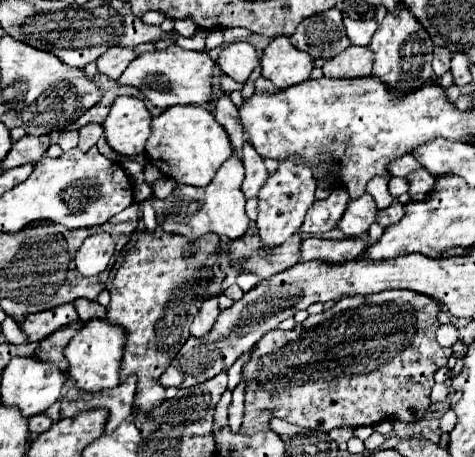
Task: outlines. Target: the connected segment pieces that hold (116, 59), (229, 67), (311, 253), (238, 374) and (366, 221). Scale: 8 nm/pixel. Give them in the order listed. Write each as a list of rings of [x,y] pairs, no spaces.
[[[108,48],[108,52],[104,52],[104,56],[96,60],[96,66],[100,74],[116,80],[134,58],[136,54],[132,52],[132,48]]]
[[[234,42],[226,46],[216,62],[220,64],[224,74],[228,74],[240,84],[244,84],[250,78],[252,70],[260,64],[256,48],[248,42]]]
[[[306,238],[300,246],[298,262],[320,260],[326,264],[342,264],[348,260],[356,260],[364,248],[366,248],[366,242],[360,238],[346,238],[346,240]]]
[[[248,350],[244,356],[240,356],[240,360],[236,360],[232,368],[228,368],[228,388],[230,390],[242,380],[242,370],[244,370],[244,364],[250,360],[250,356],[252,356],[252,350]]]
[[[364,194],[348,204],[338,228],[346,236],[360,236],[376,222],[376,216],[378,216],[378,208],[374,198],[370,194]]]

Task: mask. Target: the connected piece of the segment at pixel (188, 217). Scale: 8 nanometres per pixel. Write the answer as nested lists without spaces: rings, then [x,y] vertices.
[[[232,156],[218,168],[214,180],[208,186],[204,186],[204,188],[178,186],[168,198],[156,200],[154,210],[156,210],[158,224],[166,232],[182,234],[188,240],[196,240],[206,232],[216,232],[218,236],[226,236],[226,238],[232,238],[232,240],[244,236],[250,220],[244,212],[246,198],[244,198],[244,192],[240,188],[242,180],[244,180],[242,160],[238,156]]]

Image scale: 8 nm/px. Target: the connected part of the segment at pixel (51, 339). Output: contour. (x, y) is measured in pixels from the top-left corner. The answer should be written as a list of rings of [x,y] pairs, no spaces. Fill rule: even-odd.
[[[78,320],[76,324],[68,326],[68,328],[58,328],[56,332],[52,332],[52,336],[46,336],[42,342],[40,342],[40,348],[36,352],[36,356],[40,360],[50,360],[54,362],[62,372],[68,370],[68,360],[64,358],[64,348],[66,344],[74,338],[74,334],[84,326],[82,320]]]

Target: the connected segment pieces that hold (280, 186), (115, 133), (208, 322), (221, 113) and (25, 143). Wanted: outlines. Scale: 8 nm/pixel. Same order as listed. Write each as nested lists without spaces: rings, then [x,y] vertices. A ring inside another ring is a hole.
[[[298,160],[280,162],[278,170],[270,174],[268,182],[262,186],[258,194],[258,218],[256,218],[258,236],[264,252],[272,252],[280,244],[284,244],[284,240],[288,240],[294,232],[300,230],[306,210],[316,200],[314,190],[316,190],[316,180],[312,176],[312,170]]]
[[[118,96],[102,126],[108,144],[116,152],[132,156],[144,152],[152,134],[152,114],[140,98]]]
[[[208,298],[208,300],[202,304],[202,308],[200,308],[200,312],[196,314],[196,318],[192,320],[192,324],[190,324],[190,334],[196,336],[196,338],[206,336],[206,334],[212,330],[218,314],[220,314],[220,310],[218,310],[218,300],[216,300],[216,298]]]
[[[222,92],[214,100],[214,116],[224,126],[224,130],[228,132],[232,148],[240,156],[240,148],[244,144],[244,130],[242,130],[240,120],[238,120],[238,110],[236,110],[236,106],[232,104],[232,100],[230,100],[230,96],[226,92]]]
[[[49,134],[24,136],[12,144],[12,150],[6,154],[2,166],[4,166],[4,170],[10,170],[10,168],[22,166],[26,162],[38,162],[46,154],[48,146],[50,146]]]

